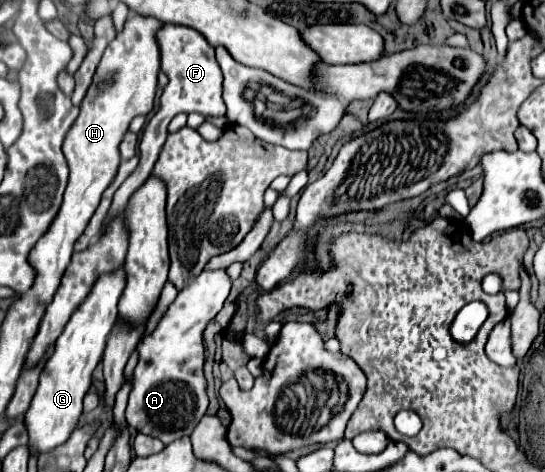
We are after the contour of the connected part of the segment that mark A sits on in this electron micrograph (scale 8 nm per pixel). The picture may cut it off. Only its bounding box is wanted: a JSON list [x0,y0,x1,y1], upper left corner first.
[125,271,231,445]

